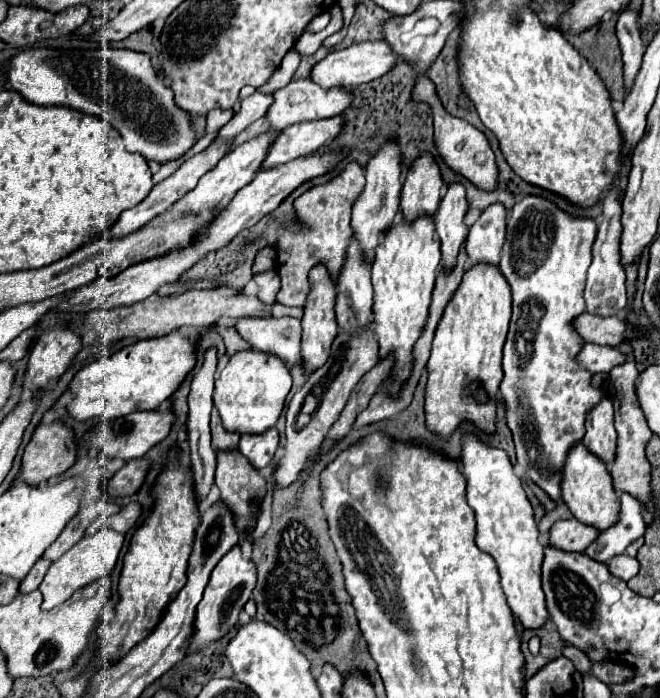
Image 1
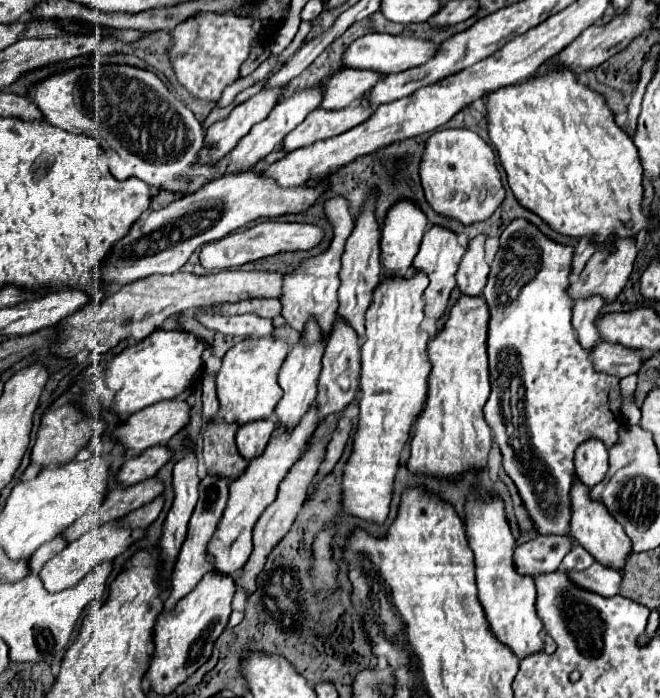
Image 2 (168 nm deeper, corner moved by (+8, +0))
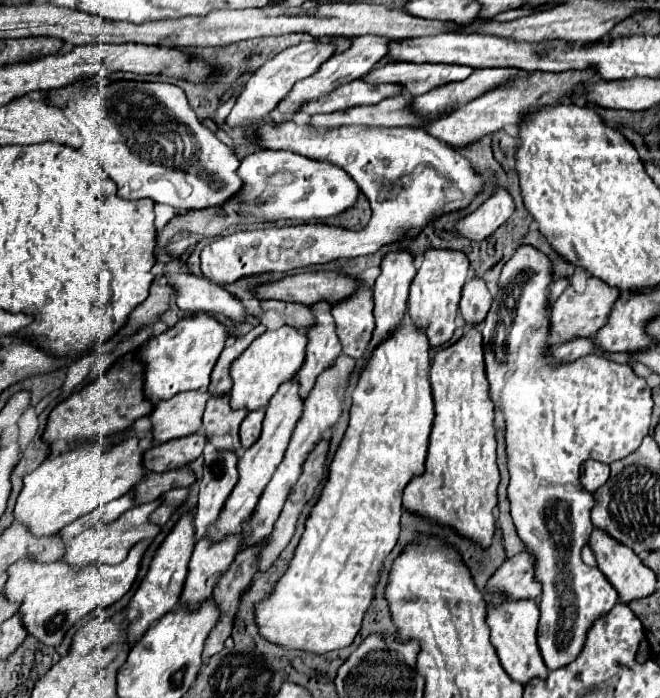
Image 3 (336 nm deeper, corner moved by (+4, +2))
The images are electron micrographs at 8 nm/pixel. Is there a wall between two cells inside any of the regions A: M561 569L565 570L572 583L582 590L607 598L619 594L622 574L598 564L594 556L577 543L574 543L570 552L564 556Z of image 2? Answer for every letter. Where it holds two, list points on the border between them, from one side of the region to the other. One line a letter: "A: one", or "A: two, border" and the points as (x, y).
A: two, border (595, 561), (587, 569), (565, 570)

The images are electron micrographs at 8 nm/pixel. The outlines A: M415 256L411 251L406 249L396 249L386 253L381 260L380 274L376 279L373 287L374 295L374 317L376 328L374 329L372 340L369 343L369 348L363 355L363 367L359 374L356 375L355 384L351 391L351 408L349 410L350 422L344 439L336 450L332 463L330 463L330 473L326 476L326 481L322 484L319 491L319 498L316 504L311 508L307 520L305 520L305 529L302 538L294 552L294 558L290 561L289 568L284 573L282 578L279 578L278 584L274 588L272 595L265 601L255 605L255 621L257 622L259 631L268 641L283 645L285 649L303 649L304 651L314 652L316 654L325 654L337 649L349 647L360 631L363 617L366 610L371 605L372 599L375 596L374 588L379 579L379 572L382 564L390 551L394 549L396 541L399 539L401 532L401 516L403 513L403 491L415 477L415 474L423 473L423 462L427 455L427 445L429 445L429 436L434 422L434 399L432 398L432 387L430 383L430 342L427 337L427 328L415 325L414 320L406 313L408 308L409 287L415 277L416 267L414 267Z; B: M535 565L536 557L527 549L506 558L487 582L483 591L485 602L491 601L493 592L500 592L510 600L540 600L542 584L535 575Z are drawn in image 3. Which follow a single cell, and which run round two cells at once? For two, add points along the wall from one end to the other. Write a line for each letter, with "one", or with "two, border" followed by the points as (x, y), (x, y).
A: two, border (405, 312), (398, 324), (370, 350), (364, 360)
B: one

